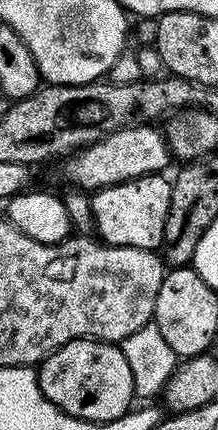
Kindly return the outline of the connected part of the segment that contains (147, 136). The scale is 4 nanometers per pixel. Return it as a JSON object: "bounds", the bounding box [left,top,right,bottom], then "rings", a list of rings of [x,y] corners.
{"bounds":[63,124,170,190],"rings":[[[137,124],[135,128],[123,128],[98,142],[87,144],[79,152],[73,152],[63,161],[68,180],[80,190],[99,190],[139,176],[151,176],[165,171],[170,161],[168,142],[159,127]]]}

